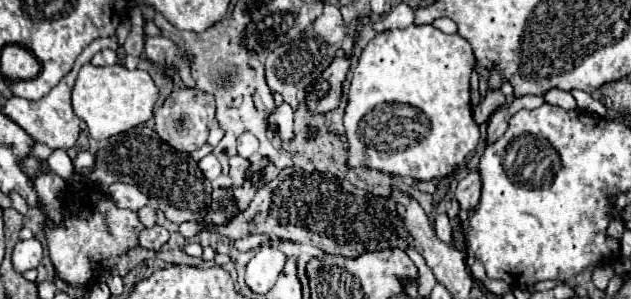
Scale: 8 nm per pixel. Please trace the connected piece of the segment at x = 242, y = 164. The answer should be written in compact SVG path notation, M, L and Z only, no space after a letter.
M233 156L231 158L231 172L229 172L229 176L231 176L231 180L233 180L235 186L243 184L245 174L247 174L249 168L251 168L251 162L247 158L241 158L241 156Z

